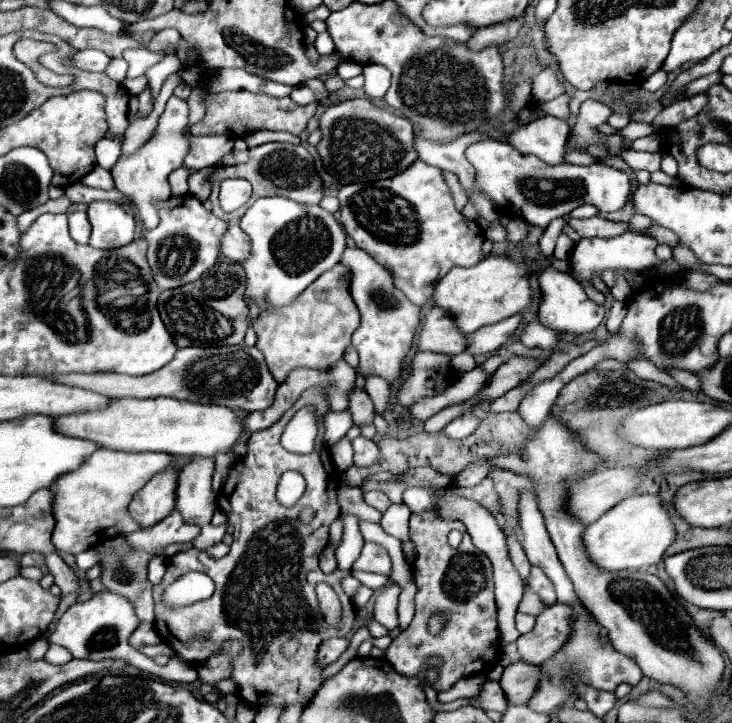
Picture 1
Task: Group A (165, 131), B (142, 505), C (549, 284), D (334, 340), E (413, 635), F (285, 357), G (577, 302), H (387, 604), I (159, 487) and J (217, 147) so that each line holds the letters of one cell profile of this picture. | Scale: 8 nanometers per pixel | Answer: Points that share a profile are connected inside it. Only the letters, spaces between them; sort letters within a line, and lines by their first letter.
A
B I
C G
D F
E
H
J

